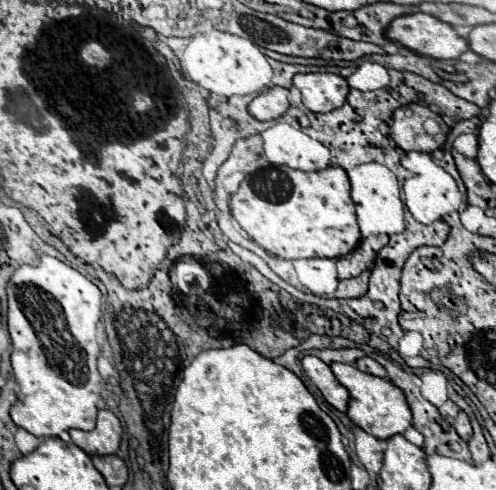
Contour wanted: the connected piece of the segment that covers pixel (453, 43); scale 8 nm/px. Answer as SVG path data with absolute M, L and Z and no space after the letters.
M425 13L395 17L389 23L385 37L407 47L415 55L441 61L459 59L459 55L469 49L467 41L459 37L453 27Z

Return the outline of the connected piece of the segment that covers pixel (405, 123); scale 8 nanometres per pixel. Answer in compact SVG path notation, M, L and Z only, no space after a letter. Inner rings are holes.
M411 103L407 107L399 107L393 113L391 123L391 139L403 149L403 151L419 151L419 153L433 153L445 143L449 127L443 123L443 119L433 113L427 105ZM435 119L441 125L441 131L437 135L431 135L425 131L425 121Z

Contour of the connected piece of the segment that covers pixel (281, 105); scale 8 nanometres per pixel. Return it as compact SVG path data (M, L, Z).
M271 87L249 103L249 113L259 121L269 121L281 117L289 107L289 89Z

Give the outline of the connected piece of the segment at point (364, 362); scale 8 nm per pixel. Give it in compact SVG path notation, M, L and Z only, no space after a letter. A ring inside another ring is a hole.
M363 357L363 359L359 359L359 361L355 363L355 367L357 367L359 371L365 371L365 373L371 373L371 375L377 375L377 377L387 377L385 369L383 369L377 361L373 361L371 357Z

